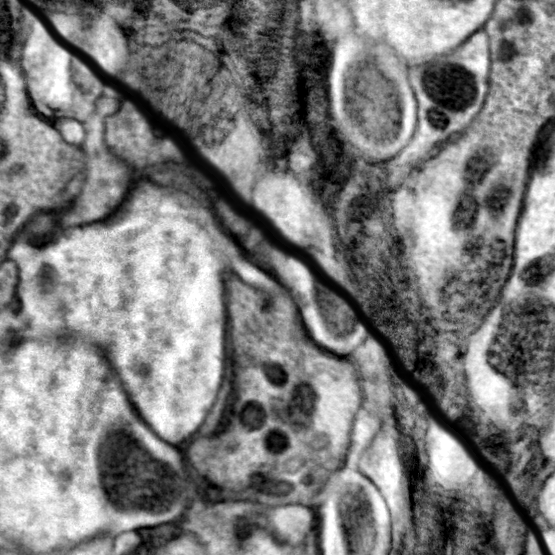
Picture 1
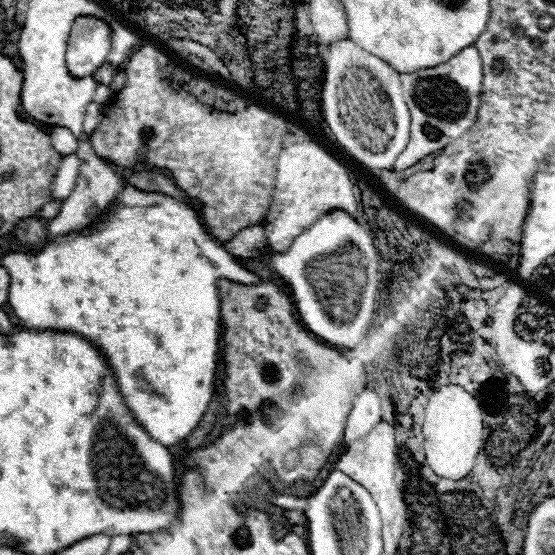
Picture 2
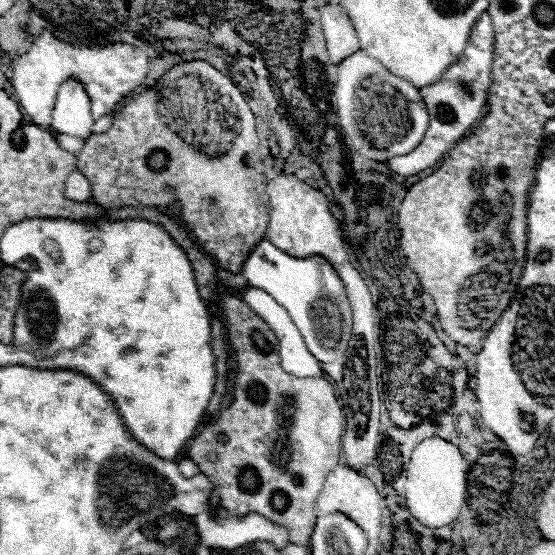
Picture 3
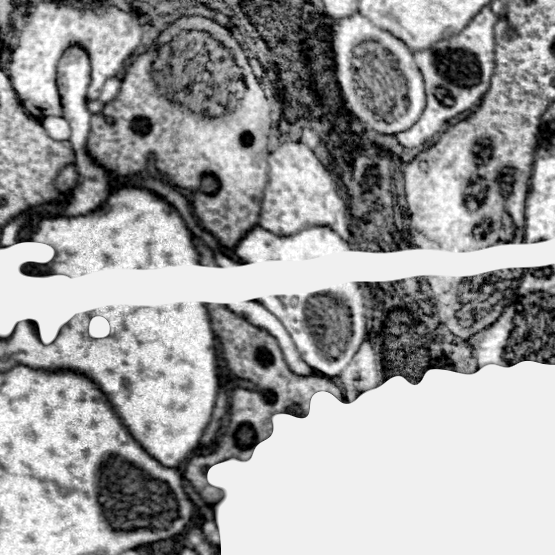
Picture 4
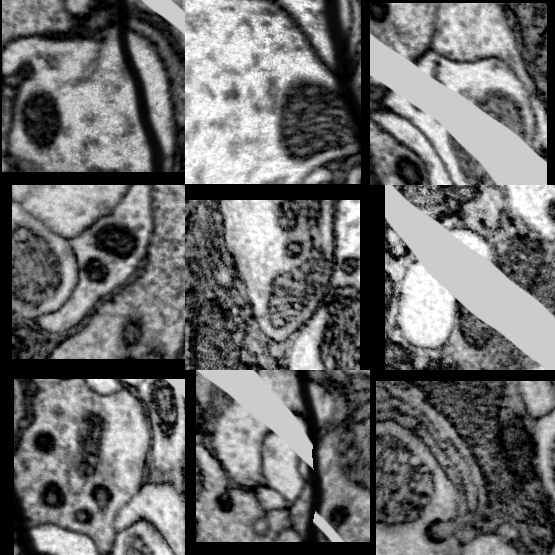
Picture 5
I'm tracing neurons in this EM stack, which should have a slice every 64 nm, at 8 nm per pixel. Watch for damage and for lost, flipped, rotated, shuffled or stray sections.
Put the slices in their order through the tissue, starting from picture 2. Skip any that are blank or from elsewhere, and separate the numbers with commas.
2, 1, 4, 5, 3

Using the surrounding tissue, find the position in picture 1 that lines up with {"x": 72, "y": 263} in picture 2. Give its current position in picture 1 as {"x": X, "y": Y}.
{"x": 82, "y": 256}

